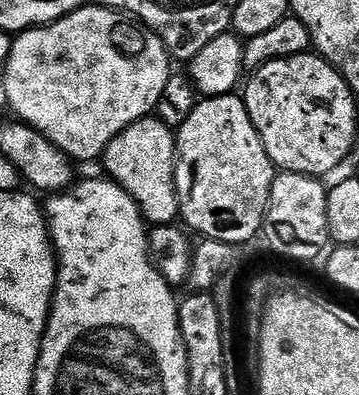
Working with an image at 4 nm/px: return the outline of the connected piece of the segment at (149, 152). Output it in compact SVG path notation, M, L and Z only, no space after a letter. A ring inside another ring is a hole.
M157 117L139 119L109 145L102 156L107 174L139 205L152 225L172 225L181 218L180 195L176 192L176 136Z

